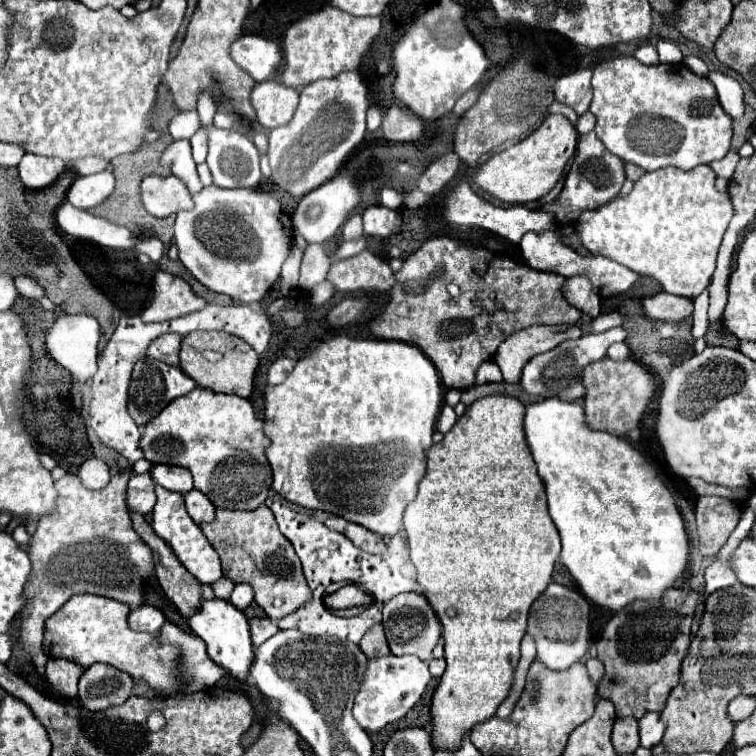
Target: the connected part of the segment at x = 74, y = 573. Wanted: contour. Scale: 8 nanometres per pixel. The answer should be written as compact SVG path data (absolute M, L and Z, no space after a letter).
M120 470L112 476L112 482L98 492L84 488L74 474L66 474L54 482L58 490L58 512L38 522L28 546L32 562L32 570L24 586L28 600L18 614L18 644L28 658L42 652L44 622L74 594L98 594L124 602L132 608L142 604L142 582L154 572L154 566L150 548L134 532L130 512L124 502L130 476L130 470Z

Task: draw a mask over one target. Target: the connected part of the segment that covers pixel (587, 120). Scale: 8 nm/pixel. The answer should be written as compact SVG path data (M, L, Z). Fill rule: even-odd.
M586 112L586 114L582 114L582 116L578 118L576 130L578 130L580 134L582 134L582 132L592 132L592 130L594 130L594 124L596 124L594 114L592 114L592 112Z

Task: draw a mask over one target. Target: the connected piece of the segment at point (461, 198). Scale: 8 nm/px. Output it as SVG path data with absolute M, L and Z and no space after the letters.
M460 182L454 190L450 190L446 194L446 198L444 198L444 220L454 222L454 224L462 224L462 226L484 228L490 234L498 234L498 238L504 238L504 240L508 240L512 244L518 244L520 238L530 230L532 232L546 232L546 230L556 230L558 228L554 224L554 218L546 216L544 212L528 210L526 206L520 206L520 204L502 208L502 206L494 206L494 204L486 202L484 198L480 198L478 194L472 192L468 182Z

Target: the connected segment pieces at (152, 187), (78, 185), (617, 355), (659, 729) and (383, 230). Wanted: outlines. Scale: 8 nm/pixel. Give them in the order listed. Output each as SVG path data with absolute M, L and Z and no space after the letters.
M148 176L142 180L142 202L156 218L166 218L180 210L190 210L192 198L178 178Z
M102 170L90 176L74 178L72 186L66 192L66 200L82 210L102 204L114 190L114 176L110 170Z
M620 342L620 344L614 344L614 346L610 346L610 350L608 350L608 358L616 360L616 362L628 360L628 358L630 358L630 348L628 348L624 342Z
M646 714L644 718L640 718L638 728L640 728L640 744L644 748L652 750L656 744L660 744L662 734L664 734L664 726L662 726L658 714Z
M368 206L362 216L364 216L364 234L366 236L388 238L400 222L396 210L390 210L384 206Z

